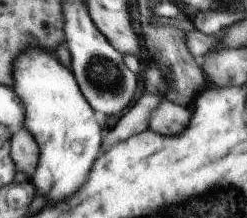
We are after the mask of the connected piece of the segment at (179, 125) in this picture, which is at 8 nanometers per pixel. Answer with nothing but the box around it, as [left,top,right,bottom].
[148,98,191,134]

